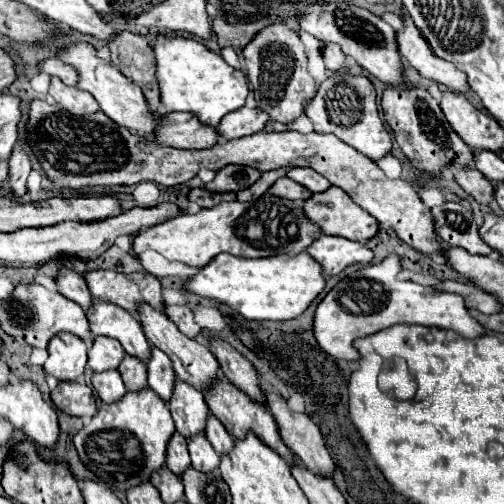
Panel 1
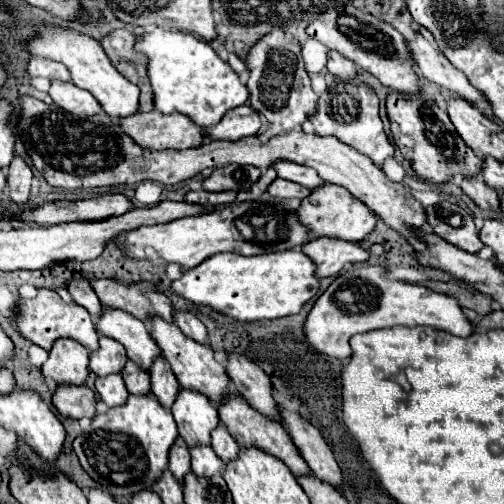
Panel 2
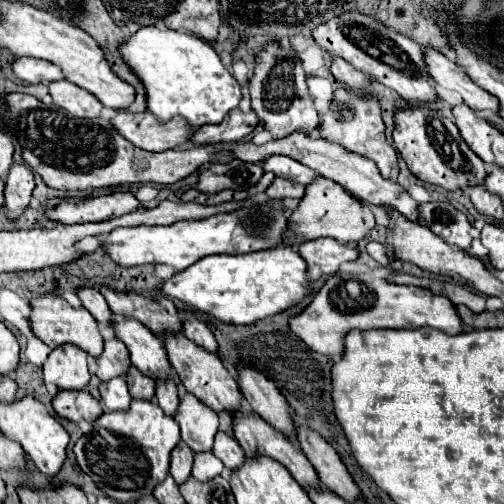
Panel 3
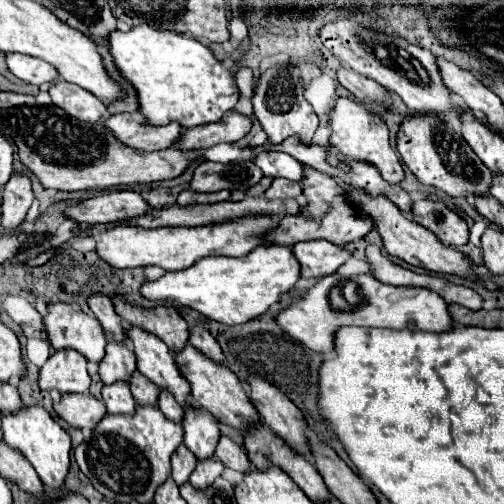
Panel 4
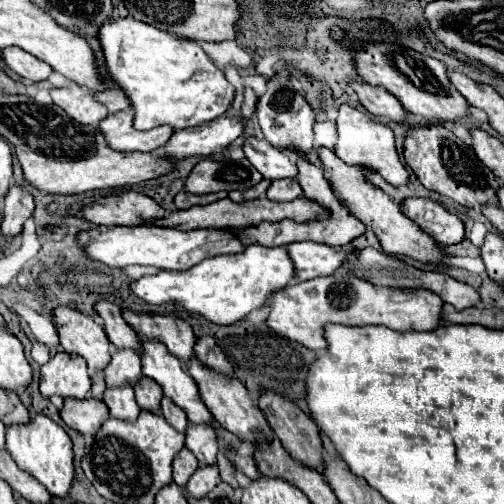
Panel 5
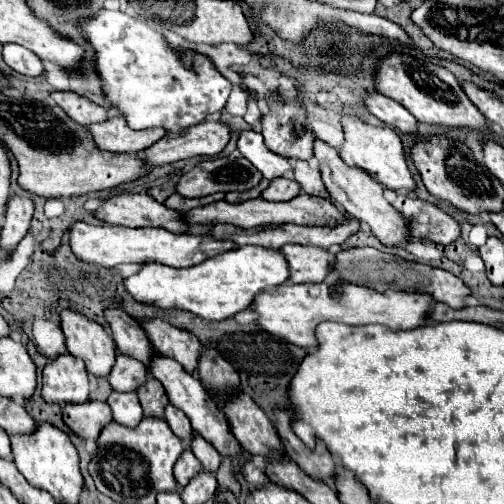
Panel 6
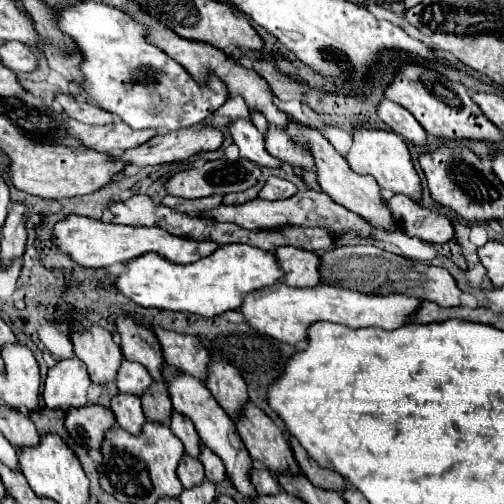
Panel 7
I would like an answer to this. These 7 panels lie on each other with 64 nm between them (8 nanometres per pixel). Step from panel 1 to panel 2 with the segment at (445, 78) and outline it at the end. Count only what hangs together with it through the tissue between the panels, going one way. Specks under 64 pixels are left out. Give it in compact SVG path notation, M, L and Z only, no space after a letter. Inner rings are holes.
M418 32L416 40L412 40L408 46L412 48L416 66L426 80L430 80L446 90L456 92L460 98L464 98L472 106L476 106L480 100L486 100L484 94L480 94L478 88L474 88L468 82L464 72L454 68L452 62L448 62L446 56L442 52L438 52L438 48L430 40L426 40L422 36L422 32Z

